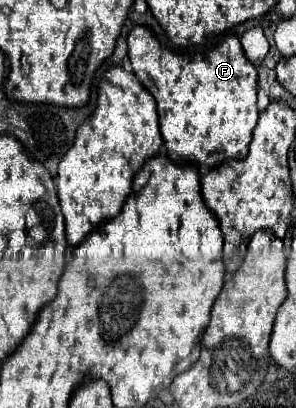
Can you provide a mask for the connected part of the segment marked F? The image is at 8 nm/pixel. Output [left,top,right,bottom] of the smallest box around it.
[128,26,258,170]

